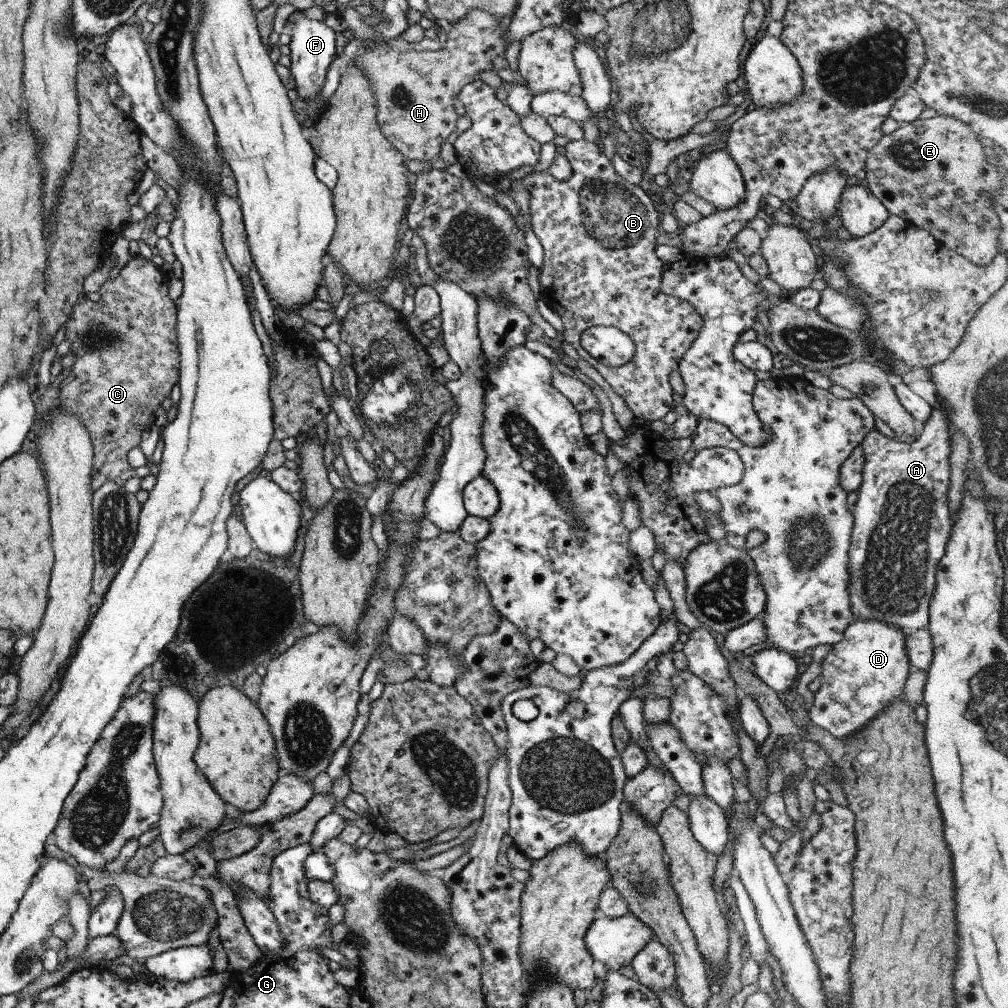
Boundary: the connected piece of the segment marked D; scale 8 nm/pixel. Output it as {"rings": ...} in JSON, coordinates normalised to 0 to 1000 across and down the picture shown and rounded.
{"rings":[[[848,615],[844,618],[837,625],[837,633],[827,639],[825,645],[813,658],[816,678],[809,688],[807,699],[803,704],[802,710],[806,717],[835,735],[860,722],[873,706],[877,708],[877,704],[881,704],[887,692],[896,690],[898,678],[906,665],[899,649],[897,635],[898,630],[893,623],[871,615]]]}

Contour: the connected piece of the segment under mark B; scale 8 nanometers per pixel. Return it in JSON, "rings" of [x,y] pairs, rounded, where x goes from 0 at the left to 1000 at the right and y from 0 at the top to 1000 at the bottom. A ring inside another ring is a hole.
{"rings":[[[574,138],[563,141],[561,147],[561,155],[567,167],[567,175],[565,175],[563,181],[553,180],[548,174],[546,174],[544,168],[538,171],[528,171],[518,179],[518,183],[520,183],[520,185],[524,187],[524,190],[526,190],[526,204],[524,204],[524,206],[526,206],[526,208],[524,208],[524,210],[526,210],[524,214],[526,217],[525,221],[540,247],[540,263],[534,270],[534,276],[538,286],[537,296],[558,316],[561,338],[563,339],[563,341],[566,341],[573,352],[581,357],[581,359],[585,360],[585,362],[595,370],[595,373],[599,375],[601,380],[607,384],[607,387],[613,393],[617,394],[617,397],[619,397],[621,402],[623,402],[623,405],[629,410],[629,414],[639,416],[644,421],[645,419],[656,417],[663,409],[670,406],[668,401],[669,389],[664,379],[665,370],[674,367],[675,357],[677,357],[679,349],[687,343],[687,339],[690,337],[690,333],[692,333],[692,329],[694,329],[694,325],[696,325],[698,319],[696,319],[696,313],[690,310],[690,306],[688,306],[685,300],[680,300],[679,298],[675,298],[675,296],[662,294],[657,291],[657,288],[655,288],[655,278],[659,271],[660,264],[650,252],[652,243],[651,235],[656,230],[654,225],[656,213],[653,199],[649,197],[647,193],[642,194],[641,190],[639,190],[634,184],[629,185],[629,183],[621,181],[617,175],[614,175],[609,168],[608,161],[598,153],[598,148],[593,143],[582,141],[580,138]],[[595,322],[613,325],[613,327],[621,329],[621,331],[627,335],[627,339],[631,341],[631,353],[627,353],[625,359],[611,364],[594,361],[593,358],[588,356],[579,340],[580,328],[583,327],[583,325],[593,324]]]}

